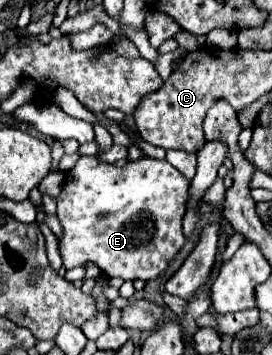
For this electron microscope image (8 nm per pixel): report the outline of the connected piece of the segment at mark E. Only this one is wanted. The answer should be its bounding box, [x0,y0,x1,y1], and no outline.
[57,157,189,279]

